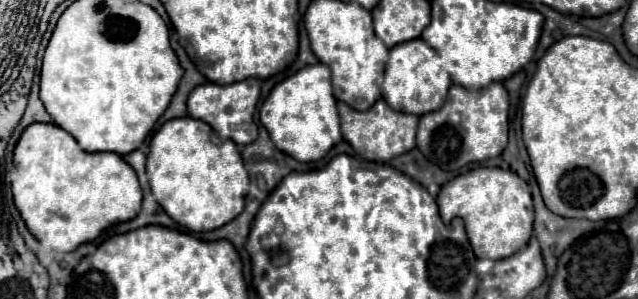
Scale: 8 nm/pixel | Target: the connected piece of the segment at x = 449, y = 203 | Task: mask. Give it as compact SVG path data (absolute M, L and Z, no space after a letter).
M474 168L468 174L456 176L442 186L438 198L438 208L444 224L452 218L462 218L472 250L478 258L502 260L524 248L532 238L534 206L528 184L512 170L502 168Z

